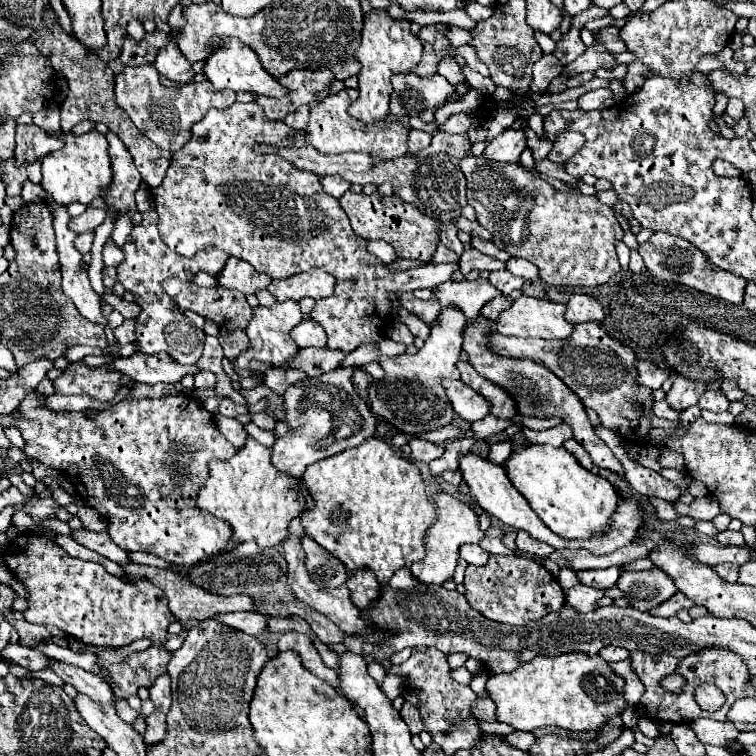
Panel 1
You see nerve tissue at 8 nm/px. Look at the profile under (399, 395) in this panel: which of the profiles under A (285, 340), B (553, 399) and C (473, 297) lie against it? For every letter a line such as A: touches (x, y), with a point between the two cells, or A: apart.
A: apart
B: touches (463, 335)
C: touches (459, 312)

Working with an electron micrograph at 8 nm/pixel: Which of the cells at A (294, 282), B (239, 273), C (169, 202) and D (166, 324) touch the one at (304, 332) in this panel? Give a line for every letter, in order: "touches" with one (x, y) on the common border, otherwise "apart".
A: apart
B: apart
C: touches (322, 329)
D: apart

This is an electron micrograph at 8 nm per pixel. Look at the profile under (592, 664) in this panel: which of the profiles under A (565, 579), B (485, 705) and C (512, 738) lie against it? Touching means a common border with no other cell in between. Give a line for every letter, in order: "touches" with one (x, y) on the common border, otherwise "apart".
A: apart
B: touches (494, 704)
C: touches (523, 731)

